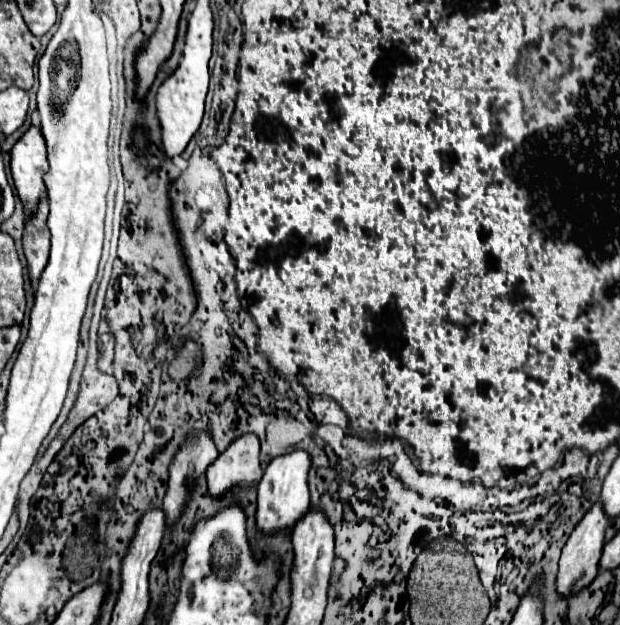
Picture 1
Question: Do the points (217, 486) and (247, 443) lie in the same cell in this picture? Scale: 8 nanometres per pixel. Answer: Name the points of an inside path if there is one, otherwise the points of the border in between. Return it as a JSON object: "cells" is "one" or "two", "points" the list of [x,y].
{"cells":"one","points":[[237,463]]}

